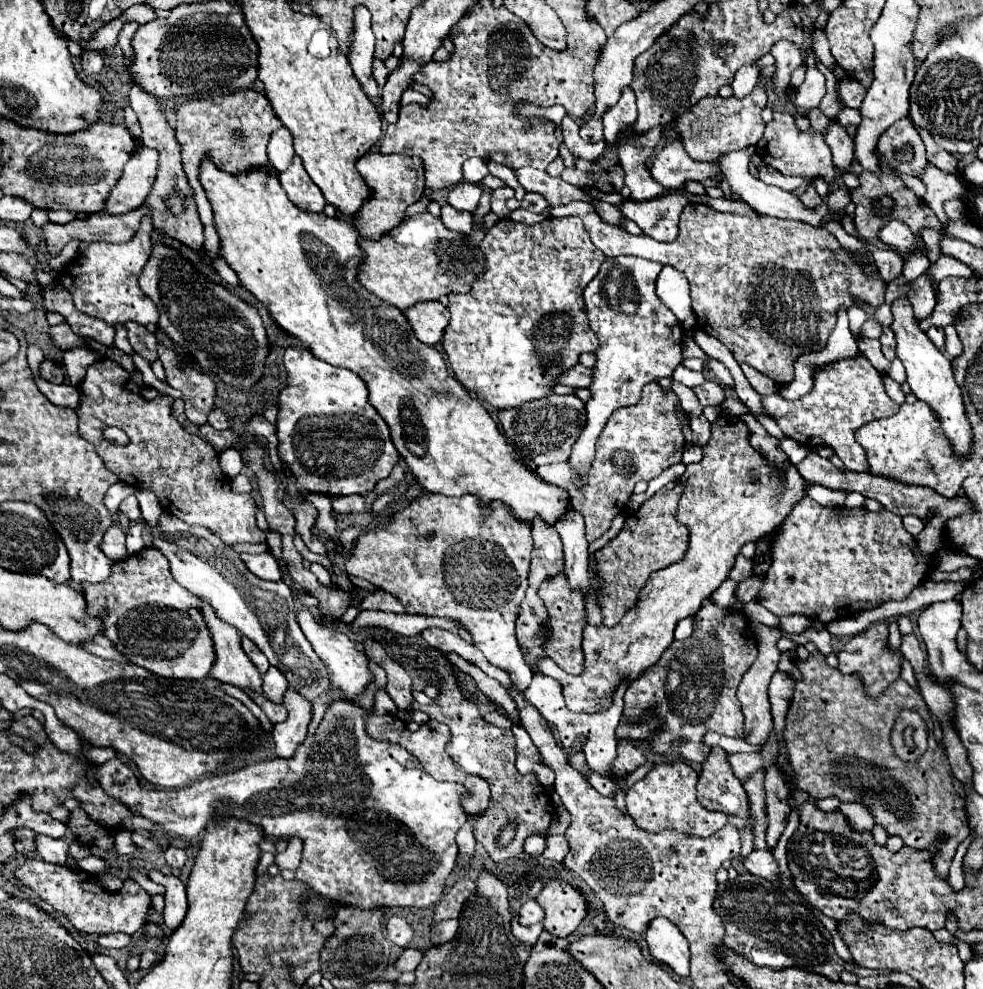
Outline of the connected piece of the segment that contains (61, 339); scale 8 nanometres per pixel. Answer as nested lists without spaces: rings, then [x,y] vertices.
[[[62,322],[58,326],[50,326],[50,338],[60,352],[66,352],[74,346],[84,346],[84,340],[80,336],[76,336],[66,322]]]

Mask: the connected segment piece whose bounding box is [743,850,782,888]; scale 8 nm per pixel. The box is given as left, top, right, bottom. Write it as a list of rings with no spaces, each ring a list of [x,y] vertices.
[[[752,850],[750,856],[746,856],[743,865],[751,874],[766,878],[768,882],[774,882],[774,886],[782,888],[780,882],[778,882],[778,862],[774,860],[772,852],[768,852],[768,850]]]

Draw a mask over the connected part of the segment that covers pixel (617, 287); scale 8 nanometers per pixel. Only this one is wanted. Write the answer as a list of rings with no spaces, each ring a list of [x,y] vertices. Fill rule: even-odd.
[[[616,256],[606,258],[596,278],[584,288],[586,314],[590,328],[596,332],[600,346],[596,350],[598,362],[592,378],[592,398],[586,402],[588,424],[576,440],[570,456],[570,464],[580,474],[588,472],[594,458],[594,444],[600,436],[608,416],[620,406],[632,406],[640,402],[642,388],[664,376],[672,376],[674,368],[682,362],[680,342],[684,332],[678,318],[660,302],[654,284],[662,264],[636,258]]]

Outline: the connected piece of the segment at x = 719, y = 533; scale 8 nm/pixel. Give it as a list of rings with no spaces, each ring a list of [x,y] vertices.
[[[720,414],[714,430],[710,442],[704,446],[702,462],[688,464],[680,478],[684,494],[678,506],[678,520],[690,528],[690,546],[684,558],[668,566],[668,576],[654,572],[640,592],[636,606],[614,628],[586,624],[582,674],[574,676],[560,670],[549,657],[537,661],[536,667],[542,674],[562,684],[566,706],[572,712],[608,710],[616,686],[624,678],[634,682],[644,674],[672,642],[676,624],[682,618],[694,616],[702,600],[728,578],[740,548],[770,534],[786,520],[792,506],[806,496],[806,482],[792,464],[786,470],[776,470],[750,446],[750,432],[742,418]]]

